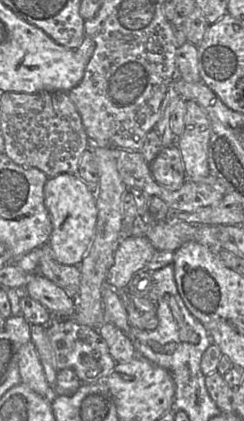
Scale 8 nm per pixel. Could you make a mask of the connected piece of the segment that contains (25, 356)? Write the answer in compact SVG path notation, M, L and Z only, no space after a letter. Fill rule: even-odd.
M32 342L20 349L18 372L21 377L20 383L50 400L55 397L55 384L52 388L48 386L40 356Z

